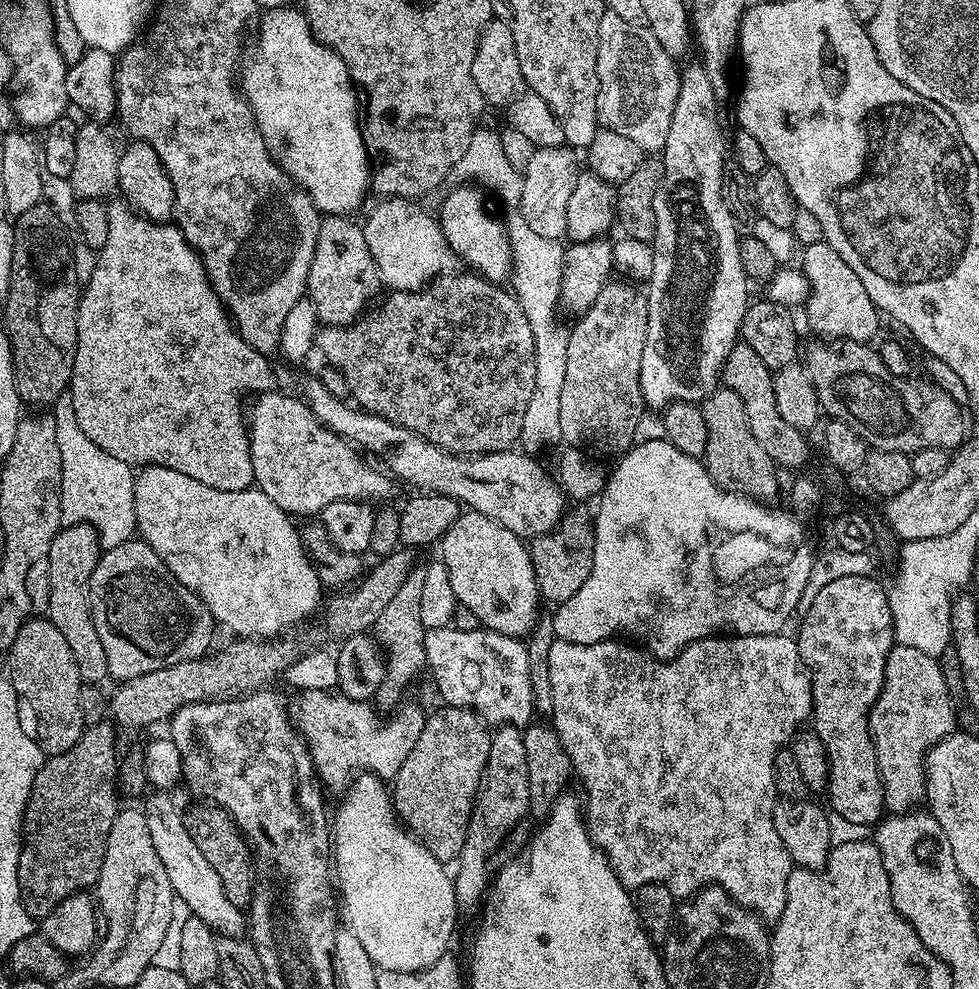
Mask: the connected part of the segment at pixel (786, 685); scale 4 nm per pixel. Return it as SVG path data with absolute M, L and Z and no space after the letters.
M713 634L707 636L704 640L695 640L692 644L687 644L685 648L680 650L680 655L675 656L672 660L658 660L655 656L645 651L643 647L633 646L631 643L628 643L629 645L619 644L619 639L616 638L594 642L593 644L575 644L565 640L556 640L550 646L548 665L550 666L550 690L554 698L550 723L556 729L558 738L570 758L573 773L577 777L580 775L580 780L584 783L584 792L588 795L588 804L586 800L586 823L588 832L592 836L592 841L596 843L597 848L600 848L606 854L606 858L610 862L618 882L622 882L624 888L635 890L647 884L664 884L672 891L673 896L677 898L691 898L701 888L705 888L708 885L716 885L720 888L725 888L742 907L755 912L761 920L775 922L780 919L782 910L786 906L786 882L790 878L794 865L790 854L786 850L786 846L782 842L782 838L778 838L778 830L774 826L774 818L772 817L774 806L778 803L778 793L776 791L776 783L774 782L774 762L776 761L777 752L781 751L785 746L791 745L792 737L796 735L798 729L803 725L800 723L803 720L805 723L812 715L812 683L808 677L808 671L804 668L795 639L791 635L789 637L784 635L737 636L735 634Z

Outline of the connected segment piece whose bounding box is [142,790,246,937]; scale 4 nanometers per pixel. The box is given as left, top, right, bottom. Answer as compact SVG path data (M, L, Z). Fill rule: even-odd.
M156 790L151 794L153 796L149 798L148 805L144 804L142 809L154 848L175 892L175 899L181 905L184 903L191 915L202 918L202 922L206 922L206 926L210 926L213 932L222 936L243 937L246 932L245 913L241 905L239 908L228 897L229 889L222 882L222 878L218 878L218 870L214 870L214 866L206 862L202 850L198 850L198 846L190 838L181 809L176 809L176 804L168 797L170 795L167 791Z

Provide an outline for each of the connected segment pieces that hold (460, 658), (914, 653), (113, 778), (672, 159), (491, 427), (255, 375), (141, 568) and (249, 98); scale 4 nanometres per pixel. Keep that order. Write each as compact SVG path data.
M455 626L430 628L424 634L424 649L428 659L427 667L432 668L432 680L440 691L445 705L453 708L471 708L489 726L527 726L533 723L532 683L528 645L523 639L489 632L476 628L462 630Z
M896 644L886 658L882 690L868 715L868 729L874 742L876 761L884 787L884 806L889 813L903 814L913 811L919 805L916 803L925 799L928 751L938 741L952 735L957 727L955 711L957 709L946 690L946 678L942 678L939 659L930 654L922 654L922 650L914 650L914 646Z
M108 722L88 724L78 742L62 754L47 757L34 778L24 811L24 831L18 858L20 897L24 900L24 908L34 918L50 915L56 904L68 895L91 889L99 878L110 828L122 808L117 785L120 761L116 752L115 731L117 729Z
M695 62L680 73L680 93L674 106L674 114L670 118L670 134L666 134L666 142L662 149L664 161L664 181L660 189L654 194L654 218L656 229L652 245L652 275L646 281L646 295L648 298L648 329L646 330L646 342L642 346L642 370L640 371L640 385L642 386L642 398L649 409L663 410L669 404L676 404L679 400L687 404L702 402L717 388L722 380L722 369L730 350L738 342L740 327L744 321L744 315L748 313L750 297L748 286L750 279L743 272L742 261L739 258L739 246L742 239L741 233L736 233L736 220L724 201L724 132L720 129L720 112L716 109L718 99L715 88L710 84L710 78L703 64Z
M461 270L453 271L451 274L445 274L443 276L436 277L431 284L414 292L398 292L395 290L389 291L388 297L377 306L376 309L365 311L363 315L357 319L355 324L345 324L343 326L324 326L319 329L316 337L316 348L318 352L321 352L334 367L340 371L340 376L345 380L346 383L352 387L352 396L357 405L365 412L372 412L375 416L381 416L384 420L389 420L395 424L400 424L406 430L418 433L422 438L426 438L432 444L438 445L443 448L446 452L455 452L457 454L479 454L482 452L507 452L513 447L520 439L520 431L522 430L522 418L526 418L526 406L530 406L530 397L534 394L534 378L536 377L536 347L534 346L534 330L530 330L530 322L526 318L524 313L523 303L519 299L516 300L511 296L510 293L504 289L499 283L485 280L483 276L479 274L473 274L471 271L460 272Z
M119 202L120 204L112 204L108 210L108 222L110 230L106 233L106 246L102 246L98 249L98 255L96 257L96 265L93 270L93 277L90 278L90 282L87 287L83 289L82 294L84 297L80 300L80 305L76 308L76 353L70 356L70 363L72 365L72 379L70 383L70 393L73 398L74 412L77 415L78 426L81 427L82 433L86 434L86 437L90 438L92 442L96 443L106 454L113 455L115 459L121 459L122 462L131 466L147 466L149 464L157 464L163 468L169 468L170 470L178 470L182 474L186 474L190 478L194 478L198 482L202 482L206 486L211 488L217 488L218 490L230 490L231 492L237 492L238 490L246 490L253 487L254 484L254 470L252 469L252 459L250 458L250 442L248 441L248 426L246 423L245 413L240 412L240 399L243 398L247 392L251 394L259 394L261 392L271 392L277 387L276 376L272 373L272 364L265 353L260 352L254 346L250 346L242 337L240 333L236 331L236 325L224 304L218 298L216 291L212 289L212 283L208 280L208 275L204 269L204 263L200 261L200 255L196 252L195 248L191 244L186 242L186 238L180 232L180 229L176 227L172 222L157 222L154 220L147 220L145 216L141 216L139 212L133 210L127 203Z
M142 538L126 540L101 555L90 578L90 606L113 681L133 680L184 660L199 660L213 647L210 610L170 574L166 562Z
M285 6L282 8L274 8L263 13L264 21L260 24L260 61L257 62L253 68L248 68L245 70L244 73L239 73L238 76L238 88L239 91L242 93L245 102L248 104L248 108L252 112L252 119L256 121L256 128L260 131L260 137L264 139L265 144L268 146L269 152L273 153L275 159L277 161L282 162L282 167L285 172L288 173L289 176L292 177L293 180L296 181L297 184L300 185L301 188L304 189L305 192L308 193L309 198L312 200L312 205L316 207L316 209L321 212L321 214L327 214L330 216L339 216L341 214L352 214L352 211L355 210L356 207L360 204L360 192L368 192L370 188L370 157L368 154L368 147L364 145L364 134L361 128L361 125L358 123L358 116L356 120L356 96L358 100L358 92L357 89L354 87L354 81L352 79L351 74L348 73L348 67L346 66L346 62L342 62L342 58L336 52L333 52L331 48L327 48L324 44L320 43L317 40L316 35L312 32L312 27L308 25L308 18L304 15L303 11L299 7L291 8L291 6Z

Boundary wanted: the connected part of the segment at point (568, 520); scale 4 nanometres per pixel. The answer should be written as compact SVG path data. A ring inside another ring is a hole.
M572 506L565 511L559 526L548 532L545 536L535 537L531 541L530 551L532 553L532 565L536 575L536 585L541 597L548 600L552 606L564 604L574 594L578 594L578 589L582 582L590 574L590 566L594 558L594 516L591 511L587 512L587 507Z

